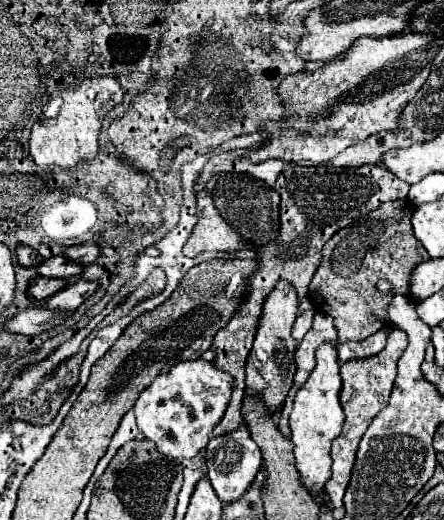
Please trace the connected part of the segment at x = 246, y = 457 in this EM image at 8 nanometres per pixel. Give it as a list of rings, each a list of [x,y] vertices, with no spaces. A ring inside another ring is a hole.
[[[247,428],[235,430],[233,434],[217,436],[207,446],[207,478],[209,478],[217,498],[223,504],[231,504],[231,502],[239,500],[245,494],[245,490],[251,486],[251,482],[255,480],[261,466],[263,466],[261,450],[255,444],[255,440],[251,438]]]

